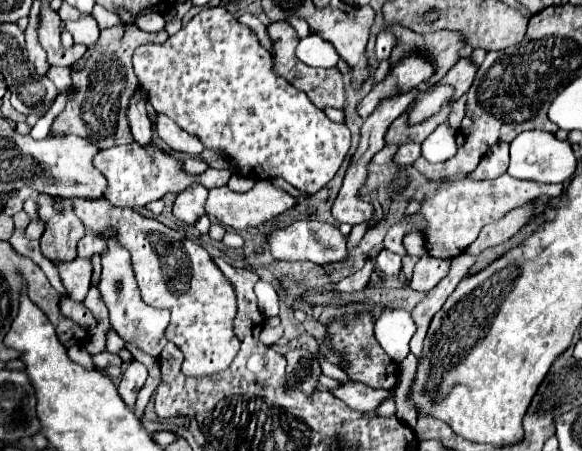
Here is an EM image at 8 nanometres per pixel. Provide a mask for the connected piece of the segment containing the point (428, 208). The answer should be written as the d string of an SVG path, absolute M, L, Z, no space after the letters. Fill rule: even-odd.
M501 175L499 179L493 179L493 181L473 181L465 177L461 181L443 183L435 197L421 203L421 213L427 221L425 245L429 249L429 255L451 259L463 253L471 245L471 241L477 239L483 225L501 219L507 211L521 207L537 197L543 197L543 195L559 197L561 191L563 189L557 185L539 185L531 181L513 179L511 175Z

